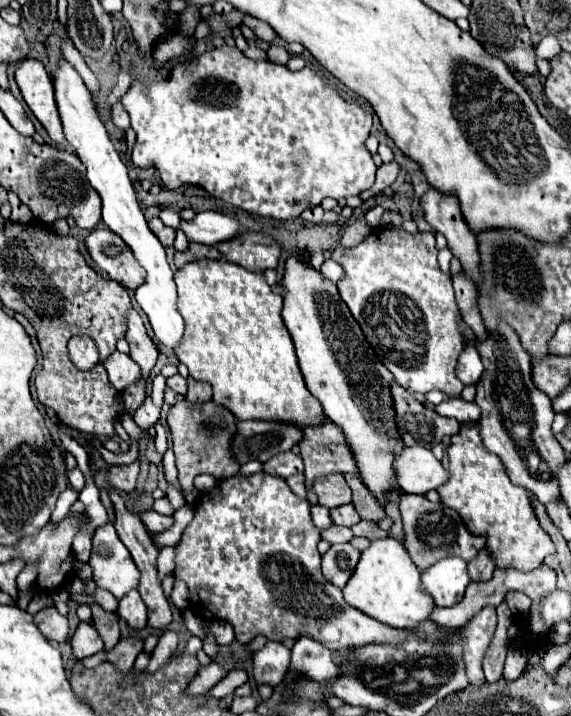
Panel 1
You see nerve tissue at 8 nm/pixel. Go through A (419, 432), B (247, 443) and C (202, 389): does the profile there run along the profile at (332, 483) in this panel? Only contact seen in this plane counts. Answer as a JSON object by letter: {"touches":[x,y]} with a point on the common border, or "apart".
{"A":"apart","B":"apart","C":"apart"}

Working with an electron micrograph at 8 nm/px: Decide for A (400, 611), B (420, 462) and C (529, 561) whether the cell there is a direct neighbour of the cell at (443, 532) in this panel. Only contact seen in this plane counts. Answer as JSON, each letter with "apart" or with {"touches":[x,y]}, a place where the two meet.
{"A":{"touches":[411,558]},"B":{"touches":[413,493]},"C":{"touches":[463,522]}}

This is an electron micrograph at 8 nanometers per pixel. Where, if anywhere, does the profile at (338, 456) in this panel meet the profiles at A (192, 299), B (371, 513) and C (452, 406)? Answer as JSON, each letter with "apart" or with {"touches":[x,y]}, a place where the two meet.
{"A":{"touches":[315,425]},"B":{"touches":[351,473]},"C":"apart"}

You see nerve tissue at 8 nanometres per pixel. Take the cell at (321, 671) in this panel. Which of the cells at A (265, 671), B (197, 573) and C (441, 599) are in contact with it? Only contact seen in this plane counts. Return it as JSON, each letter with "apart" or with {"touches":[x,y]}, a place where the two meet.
{"A":{"touches":[289,662]},"B":{"touches":[315,640]},"C":"apart"}

